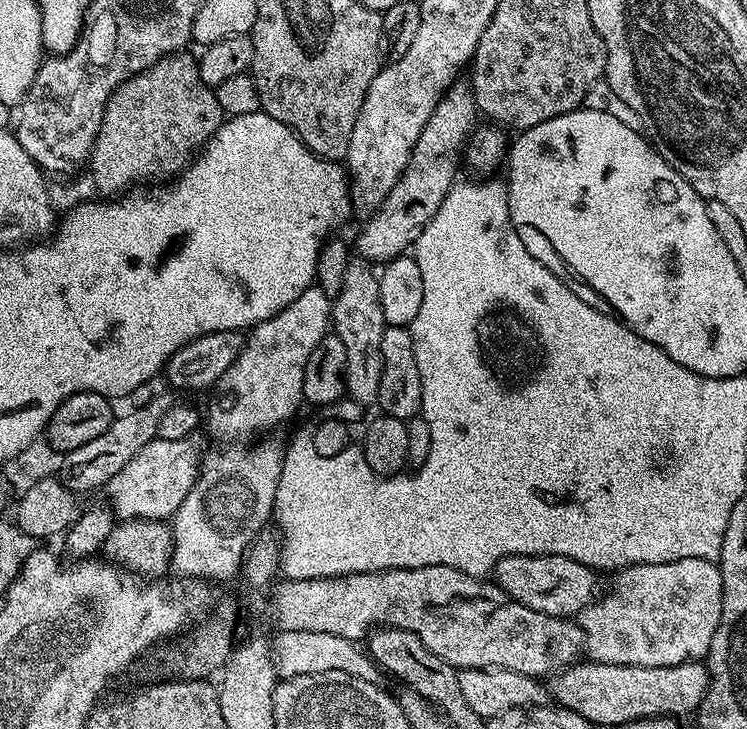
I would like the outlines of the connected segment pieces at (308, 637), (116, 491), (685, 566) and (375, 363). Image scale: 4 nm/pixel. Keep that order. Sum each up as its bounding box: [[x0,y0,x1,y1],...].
[[270,630,381,685],[102,435,202,521],[578,558,722,666],[331,263,384,404]]

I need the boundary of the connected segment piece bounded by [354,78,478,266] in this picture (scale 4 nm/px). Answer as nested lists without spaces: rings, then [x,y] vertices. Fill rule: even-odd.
[[[464,78],[457,79],[456,83],[451,84],[444,92],[438,106],[434,108],[434,114],[430,114],[430,122],[426,122],[426,126],[422,126],[422,134],[418,134],[418,142],[414,142],[410,162],[406,162],[406,170],[402,170],[394,190],[390,190],[390,194],[386,194],[386,198],[381,202],[379,208],[367,217],[368,222],[364,229],[357,234],[354,252],[355,255],[356,252],[360,255],[357,257],[361,261],[372,266],[377,266],[376,264],[384,266],[387,265],[388,261],[396,259],[397,256],[405,255],[415,245],[416,239],[422,234],[422,230],[426,230],[426,226],[430,226],[430,218],[434,218],[434,214],[438,214],[438,206],[442,206],[446,194],[452,189],[452,185],[457,183],[456,171],[460,168],[460,160],[462,164],[466,145],[477,127],[476,116],[478,117],[478,109],[471,83]]]

